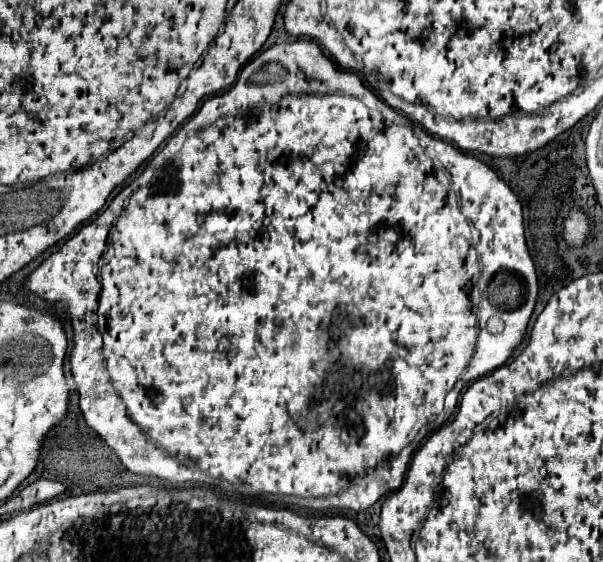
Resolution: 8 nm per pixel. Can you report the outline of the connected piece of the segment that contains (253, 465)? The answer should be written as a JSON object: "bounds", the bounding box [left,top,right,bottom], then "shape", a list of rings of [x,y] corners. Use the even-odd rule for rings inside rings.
{"bounds":[36,40,538,512],"shape":[[[312,40],[276,44],[248,62],[242,68],[234,86],[230,86],[222,94],[208,98],[202,108],[194,116],[190,116],[190,122],[184,126],[184,136],[188,136],[190,132],[192,136],[188,136],[188,140],[184,140],[184,144],[180,144],[180,148],[176,148],[172,156],[164,156],[162,150],[152,158],[156,160],[156,170],[148,184],[140,186],[138,190],[137,186],[130,184],[110,202],[108,208],[112,208],[112,204],[118,204],[116,208],[112,208],[116,212],[118,208],[124,208],[124,200],[134,192],[128,198],[128,204],[122,210],[116,228],[110,232],[104,256],[100,258],[100,252],[80,252],[80,260],[68,260],[64,276],[56,272],[56,280],[52,280],[52,284],[44,284],[44,288],[36,292],[36,296],[46,300],[48,304],[60,302],[64,312],[68,314],[74,330],[70,370],[76,382],[76,390],[80,394],[80,410],[86,424],[100,434],[100,438],[116,452],[120,462],[130,472],[158,476],[170,482],[205,484],[206,487],[214,488],[221,498],[222,492],[229,490],[240,492],[239,496],[244,498],[263,498],[263,503],[258,503],[263,505],[258,506],[260,510],[277,510],[267,507],[276,504],[293,509],[348,509],[360,512],[370,508],[380,496],[394,492],[402,486],[410,458],[419,443],[433,432],[432,429],[438,429],[448,422],[448,418],[454,414],[462,388],[468,386],[468,382],[508,362],[508,358],[526,336],[526,326],[534,312],[538,296],[536,270],[524,238],[522,206],[510,186],[502,182],[496,172],[484,162],[476,160],[474,156],[462,154],[452,144],[426,134],[412,122],[404,122],[404,116],[400,118],[400,114],[396,114],[386,102],[382,102],[368,88],[364,88],[356,74],[336,70],[332,60],[326,58],[318,44],[314,44]],[[269,100],[276,104],[263,106]],[[96,272],[102,274],[102,292],[100,280],[96,280]],[[474,287],[480,289],[484,296],[484,304],[480,304],[480,308],[484,308],[484,312],[480,312],[480,336],[478,306],[472,302]],[[488,320],[500,322],[498,332],[492,334],[492,330],[488,330]],[[352,480],[356,480],[356,486],[348,488]]]}

